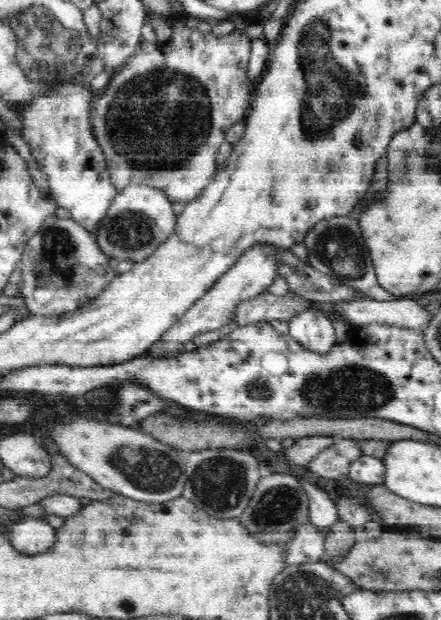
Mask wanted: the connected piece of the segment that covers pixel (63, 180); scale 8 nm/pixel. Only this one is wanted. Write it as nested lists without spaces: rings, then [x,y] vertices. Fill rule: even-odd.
[[[73,79],[73,83],[61,83],[61,87],[51,87],[39,99],[23,102],[22,108],[17,111],[21,117],[22,138],[31,148],[31,155],[39,162],[39,167],[47,174],[50,193],[55,198],[58,207],[69,210],[73,220],[93,235],[96,234],[95,227],[103,224],[108,207],[118,192],[109,177],[105,155],[90,129],[90,109],[93,108],[93,103],[97,98],[98,94],[92,91],[89,85],[83,87],[83,83]]]

